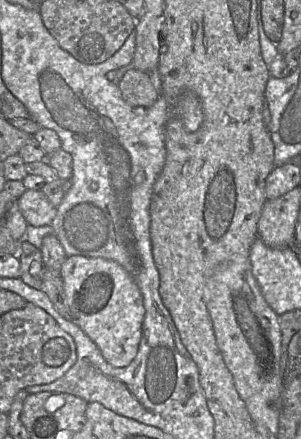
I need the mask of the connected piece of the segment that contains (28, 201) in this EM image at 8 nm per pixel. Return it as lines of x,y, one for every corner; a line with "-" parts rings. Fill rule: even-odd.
26,189
18,198
18,205
26,222
36,227
50,225
57,213
42,190

